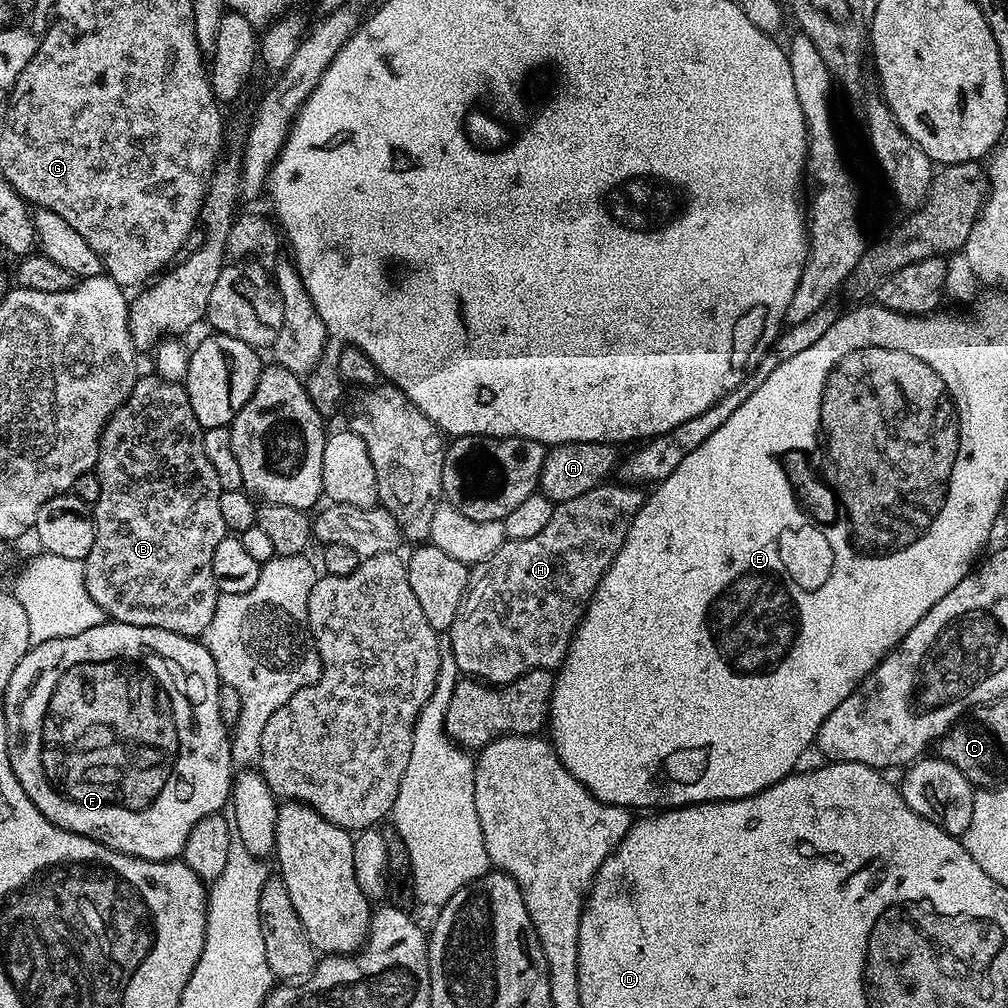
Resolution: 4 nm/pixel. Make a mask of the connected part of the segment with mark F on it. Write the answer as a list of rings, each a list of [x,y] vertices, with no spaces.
[[[105,622],[90,630],[82,630],[82,634],[32,644],[22,662],[18,662],[14,675],[10,677],[10,686],[2,694],[2,707],[6,710],[8,727],[8,753],[14,774],[22,790],[26,790],[30,802],[38,806],[40,813],[51,824],[105,844],[107,848],[127,856],[137,856],[143,860],[177,859],[184,851],[186,838],[190,838],[190,830],[194,830],[202,818],[217,815],[223,809],[220,807],[223,804],[225,807],[232,795],[234,765],[230,728],[222,722],[222,714],[218,714],[218,690],[221,683],[208,647],[199,639],[185,638],[170,630]]]

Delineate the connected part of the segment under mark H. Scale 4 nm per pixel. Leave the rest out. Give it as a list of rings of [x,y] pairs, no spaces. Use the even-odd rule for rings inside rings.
[[[623,482],[615,483],[599,484],[594,490],[586,490],[586,494],[578,494],[578,498],[570,498],[570,502],[555,505],[550,522],[546,522],[546,527],[539,534],[534,534],[531,538],[505,539],[504,544],[498,546],[498,550],[494,550],[494,554],[490,554],[490,558],[486,558],[482,563],[471,569],[468,577],[468,589],[464,591],[464,601],[460,604],[452,627],[446,633],[446,640],[448,639],[452,643],[450,655],[465,677],[475,678],[489,686],[503,686],[514,682],[519,676],[535,668],[556,670],[563,664],[564,655],[568,653],[572,636],[576,632],[577,626],[580,625],[580,620],[584,617],[584,611],[588,608],[588,603],[598,586],[598,582],[602,582],[610,562],[614,562],[618,550],[622,550],[622,542],[626,538],[630,522],[634,518],[634,514],[638,514],[638,510],[644,505],[646,499],[646,492],[643,487]]]

